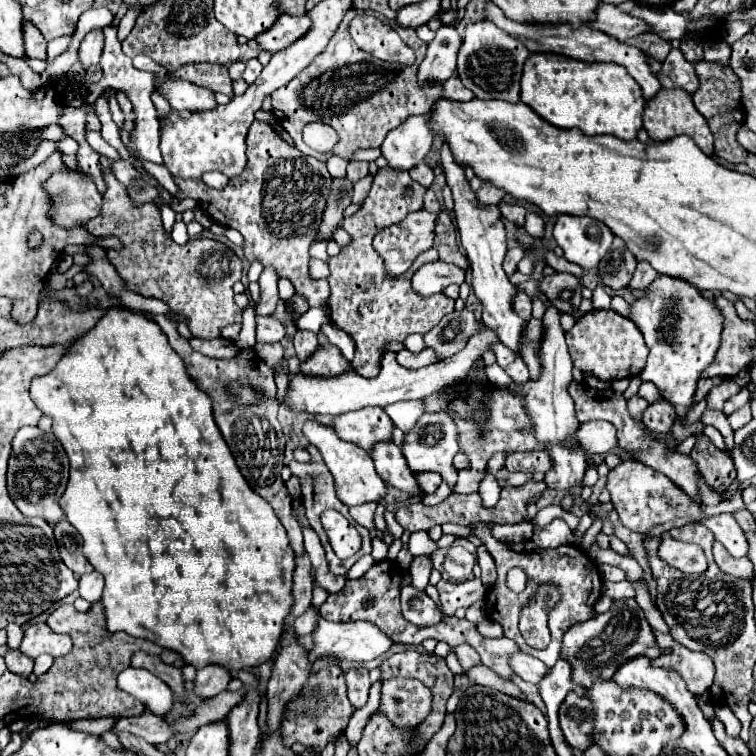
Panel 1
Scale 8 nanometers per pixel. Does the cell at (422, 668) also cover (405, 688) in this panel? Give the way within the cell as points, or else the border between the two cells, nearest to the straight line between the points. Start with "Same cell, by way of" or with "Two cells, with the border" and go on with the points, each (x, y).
Two cells, with the border (381, 680), (392, 677), (419, 679), (432, 691), (433, 703), (431, 713), (423, 723), (420, 723), (412, 730)

